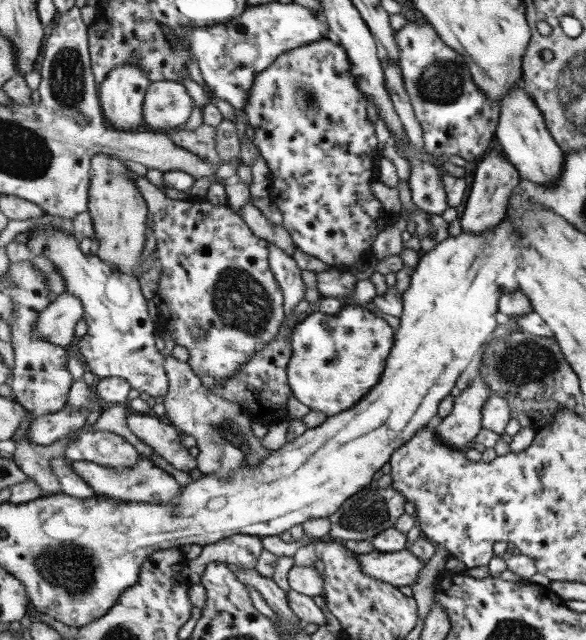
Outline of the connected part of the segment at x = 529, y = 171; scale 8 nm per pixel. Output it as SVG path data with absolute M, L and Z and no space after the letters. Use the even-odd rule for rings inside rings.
M522 82L518 87L514 87L508 93L506 99L501 102L501 117L496 139L503 152L506 152L512 165L519 170L521 179L543 184L544 186L552 186L560 181L560 177L564 173L566 153L548 130L540 107L528 95L528 91L524 89Z

